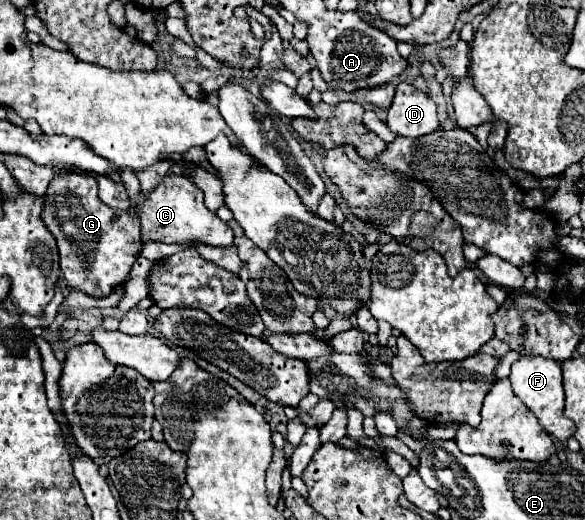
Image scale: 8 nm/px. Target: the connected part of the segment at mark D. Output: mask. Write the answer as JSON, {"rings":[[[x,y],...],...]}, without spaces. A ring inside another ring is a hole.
{"rings":[[[407,82],[397,84],[393,104],[387,114],[387,126],[397,136],[419,138],[439,128],[437,106],[425,92]]]}

